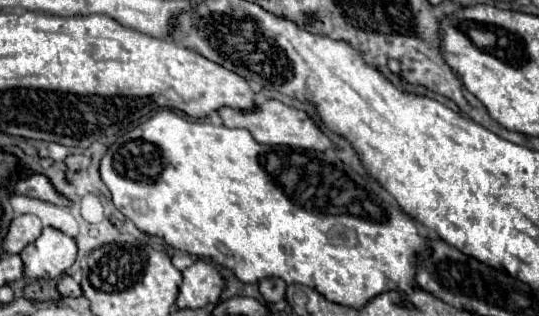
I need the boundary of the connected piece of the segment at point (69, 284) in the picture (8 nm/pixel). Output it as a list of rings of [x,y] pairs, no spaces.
[[[63,276],[59,282],[57,282],[57,290],[61,296],[65,298],[79,298],[81,296],[81,288],[79,284],[71,278],[71,276]]]

